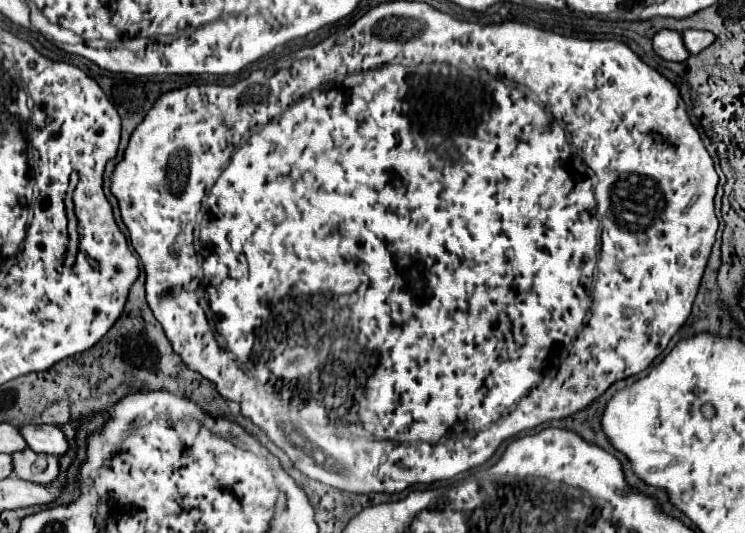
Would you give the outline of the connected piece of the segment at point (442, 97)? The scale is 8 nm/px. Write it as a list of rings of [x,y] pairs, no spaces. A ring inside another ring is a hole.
[[[391,1],[391,3],[381,3],[381,5],[373,7],[371,11],[367,11],[359,21],[355,21],[345,31],[339,31],[339,33],[331,35],[329,39],[325,39],[325,41],[321,41],[313,47],[305,47],[305,49],[299,49],[291,55],[285,55],[277,63],[269,65],[267,69],[253,71],[247,79],[243,79],[235,85],[191,84],[185,89],[175,89],[175,91],[161,95],[159,101],[153,105],[153,109],[143,119],[143,123],[137,127],[137,131],[133,131],[129,147],[123,155],[123,161],[117,163],[117,167],[111,175],[111,191],[119,199],[123,223],[129,229],[131,243],[133,243],[135,251],[139,253],[141,263],[143,263],[145,273],[147,273],[147,283],[145,283],[147,303],[149,303],[155,319],[161,323],[167,339],[171,341],[173,351],[183,359],[183,363],[189,369],[193,369],[193,371],[201,373],[205,379],[209,379],[225,399],[239,401],[243,417],[247,417],[255,425],[259,425],[271,437],[271,441],[275,441],[275,445],[279,445],[289,455],[289,459],[293,461],[293,465],[301,473],[305,473],[307,477],[317,479],[317,481],[321,481],[329,487],[337,487],[341,491],[351,491],[351,493],[401,493],[403,489],[407,489],[415,483],[433,483],[433,481],[441,481],[441,479],[451,479],[457,473],[463,473],[471,467],[485,463],[505,439],[511,439],[521,431],[529,431],[529,429],[533,429],[533,427],[537,427],[545,421],[565,419],[565,417],[585,409],[597,397],[601,397],[615,381],[633,377],[633,375],[641,373],[643,369],[647,369],[649,363],[667,347],[671,337],[685,325],[685,321],[691,313],[691,305],[695,301],[699,281],[701,281],[703,269],[707,265],[711,247],[715,243],[715,233],[717,233],[717,225],[719,225],[717,217],[715,217],[715,207],[713,207],[713,197],[715,197],[719,177],[715,173],[713,159],[709,157],[697,129],[689,121],[689,115],[687,115],[685,103],[679,95],[679,89],[671,81],[667,81],[661,73],[657,73],[655,69],[645,65],[625,43],[619,43],[619,41],[585,41],[585,39],[575,39],[575,37],[561,37],[557,33],[541,31],[541,29],[535,29],[535,27],[517,23],[517,21],[505,21],[505,23],[499,23],[499,25],[477,25],[477,23],[457,21],[447,13],[431,9],[427,3],[413,3],[413,1]],[[515,83],[527,87],[535,95],[535,101],[531,97],[527,97],[521,89],[513,87]],[[243,135],[247,137],[247,141],[239,147],[239,141],[241,141]],[[593,175],[599,179],[595,191],[605,193],[605,209],[603,209],[603,217],[601,217],[599,257],[597,257],[597,251],[595,251],[597,245],[599,245],[599,241],[597,241],[599,221],[595,217],[597,199],[595,199],[595,193],[593,193]],[[203,207],[205,207],[205,215],[199,223],[199,235],[197,235],[195,233],[197,215],[199,215],[199,209],[203,209]],[[199,287],[203,287],[203,295],[209,303],[209,309],[217,317],[215,323],[219,323],[219,335],[223,335],[223,339],[227,339],[227,347],[219,347],[219,341],[215,339],[215,325],[209,325],[205,311],[199,305]],[[311,295],[315,295],[315,351],[311,351],[311,335],[307,335],[307,331],[311,331]],[[587,307],[591,311],[591,319],[579,331],[579,327],[583,325],[583,317],[587,313]],[[307,355],[315,355],[315,371],[311,371],[311,375],[307,375],[307,361],[311,363],[311,359],[307,359]],[[307,403],[319,403],[319,407],[323,407],[323,415],[307,417],[299,409],[295,411],[295,407],[307,407]],[[317,451],[325,453],[327,461],[331,459],[329,463],[337,463],[337,465],[329,467],[325,463],[317,463],[317,457],[315,457]]]

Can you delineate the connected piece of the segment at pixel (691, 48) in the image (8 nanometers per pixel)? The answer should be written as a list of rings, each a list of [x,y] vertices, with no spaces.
[[[687,29],[681,33],[681,39],[683,39],[683,45],[687,47],[687,51],[691,55],[697,55],[701,49],[709,47],[713,41],[715,41],[715,35],[709,33],[709,31],[695,31],[695,29]]]

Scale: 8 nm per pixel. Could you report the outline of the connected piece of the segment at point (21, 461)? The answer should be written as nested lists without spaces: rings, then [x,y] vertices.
[[[23,449],[11,455],[13,457],[13,475],[33,481],[33,483],[51,483],[59,475],[59,463],[55,455],[35,453],[31,449]]]

